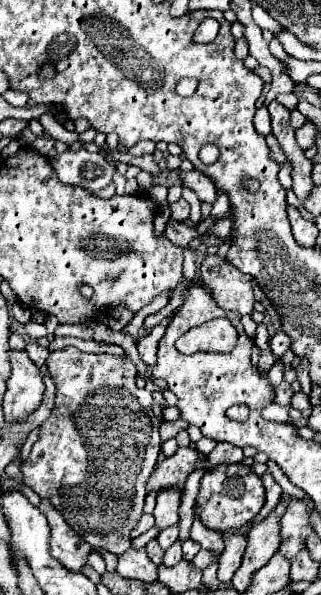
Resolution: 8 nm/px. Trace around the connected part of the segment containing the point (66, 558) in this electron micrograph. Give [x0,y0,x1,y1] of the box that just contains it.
[40,500,92,572]

